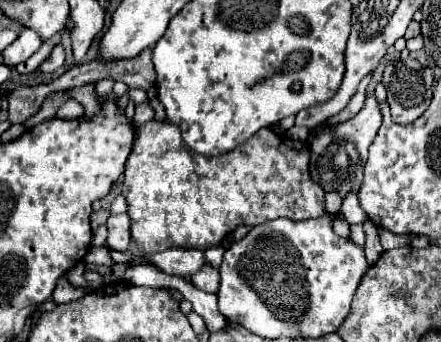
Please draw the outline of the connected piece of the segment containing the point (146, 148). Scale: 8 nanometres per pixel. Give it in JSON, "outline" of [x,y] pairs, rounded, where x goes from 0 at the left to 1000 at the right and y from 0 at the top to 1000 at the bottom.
{"outline":[[[338,351],[329,368],[311,374],[306,392],[306,421],[302,439],[288,462],[288,485],[283,485],[283,509],[279,509],[279,573],[288,585],[288,626],[297,637],[297,690],[306,702],[306,713],[315,719],[320,743],[347,743],[347,737],[370,737],[383,725],[451,725],[451,731],[469,731],[478,719],[497,719],[506,708],[506,696],[515,696],[537,661],[560,655],[560,661],[583,661],[592,649],[605,643],[624,643],[624,637],[655,637],[655,643],[696,643],[696,637],[723,637],[737,626],[737,561],[728,556],[728,544],[710,538],[705,515],[701,515],[701,427],[692,415],[669,415],[655,398],[628,398],[624,386],[615,386],[610,374],[587,380],[583,392],[574,392],[565,409],[556,409],[546,427],[537,427],[533,439],[519,439],[510,450],[497,456],[456,456],[438,439],[429,439],[429,427],[420,427],[415,404],[410,404],[410,380],[406,368],[388,368],[388,357],[361,357],[361,351]]]}

